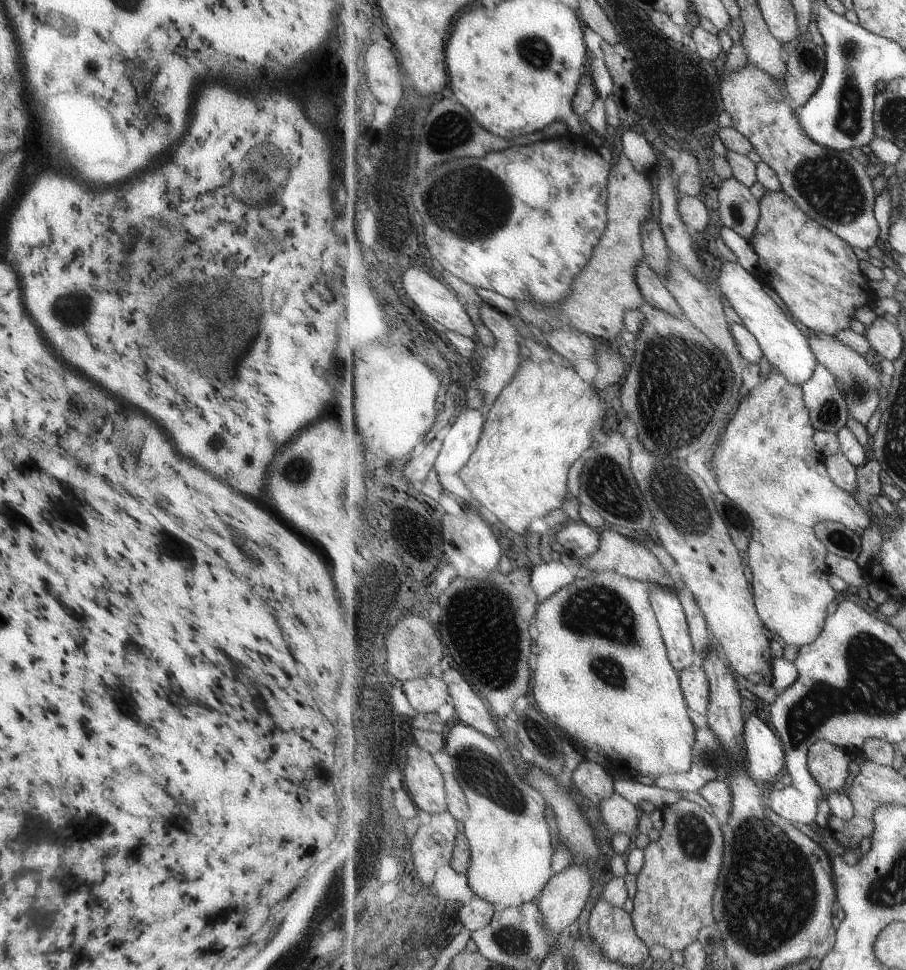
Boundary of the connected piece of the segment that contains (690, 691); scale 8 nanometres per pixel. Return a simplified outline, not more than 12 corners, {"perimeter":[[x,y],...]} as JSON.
{"perimeter":[[701,663],[680,672],[688,707],[705,716],[711,685]]}

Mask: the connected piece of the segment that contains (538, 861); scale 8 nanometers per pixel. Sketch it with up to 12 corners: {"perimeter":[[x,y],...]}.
{"perimeter":[[468,724],[445,752],[468,798],[468,878],[498,910],[535,902],[555,832],[539,792]]}

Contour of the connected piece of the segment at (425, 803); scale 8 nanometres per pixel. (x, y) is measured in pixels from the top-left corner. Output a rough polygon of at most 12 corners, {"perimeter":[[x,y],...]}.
{"perimeter":[[415,742],[405,784],[419,809],[448,810],[445,778],[432,754]]}

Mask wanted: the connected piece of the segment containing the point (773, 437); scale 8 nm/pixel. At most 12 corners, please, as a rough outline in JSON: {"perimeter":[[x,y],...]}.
{"perimeter":[[771,366],[715,443],[750,514],[769,633],[801,648],[837,593],[816,524],[873,517],[833,482],[794,385]]}

